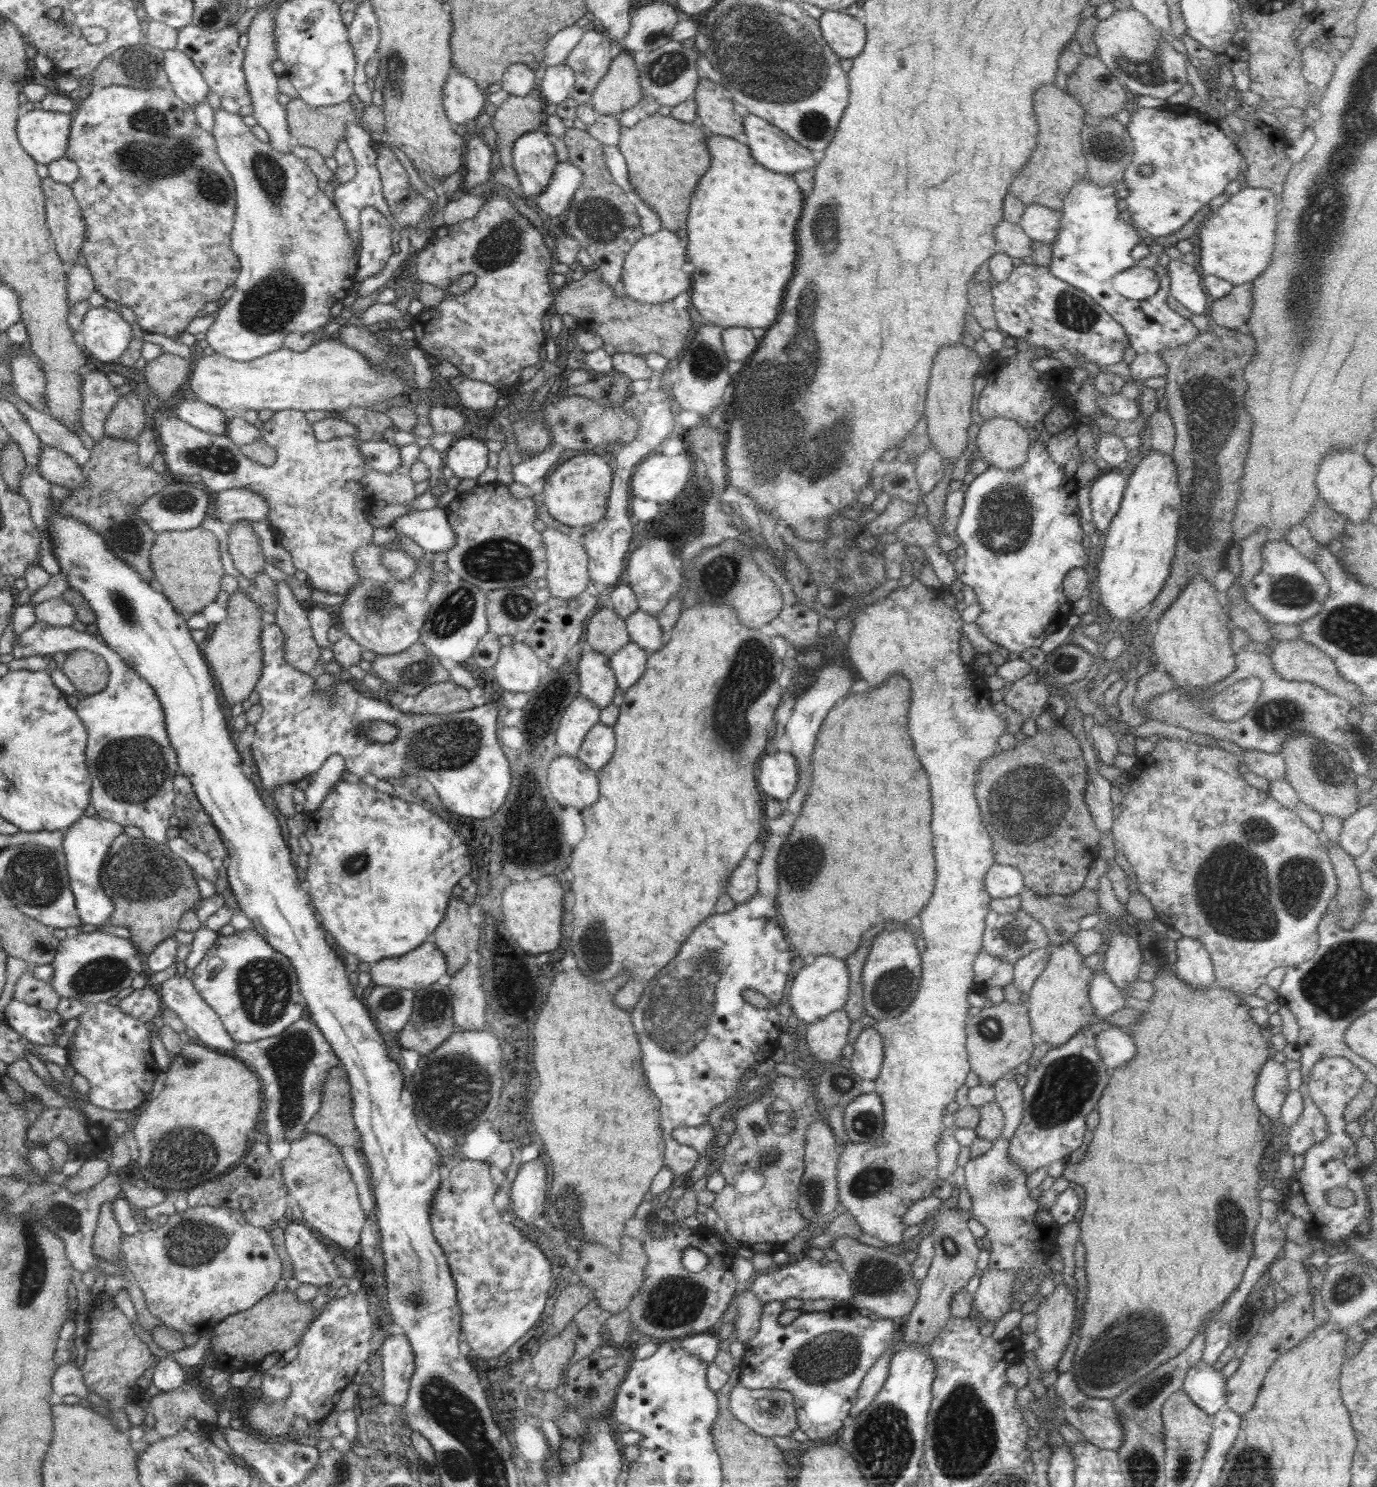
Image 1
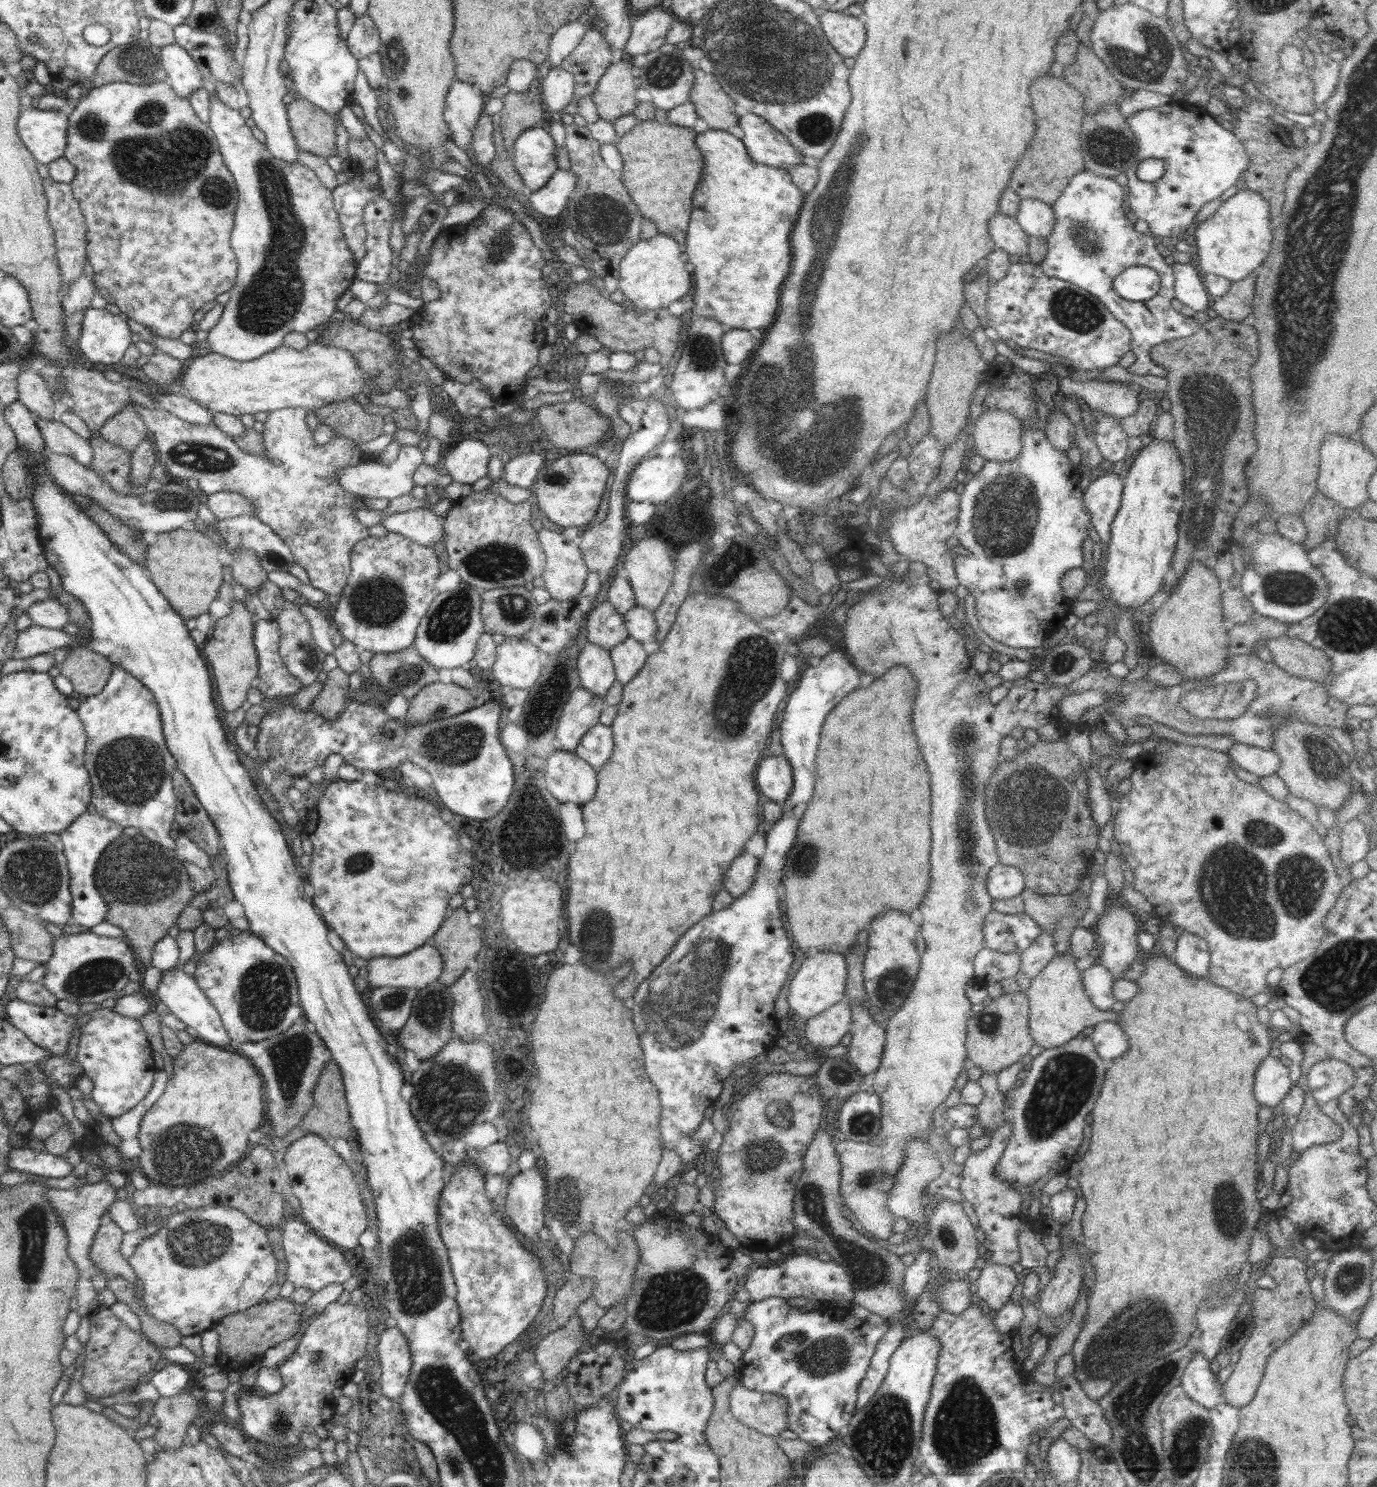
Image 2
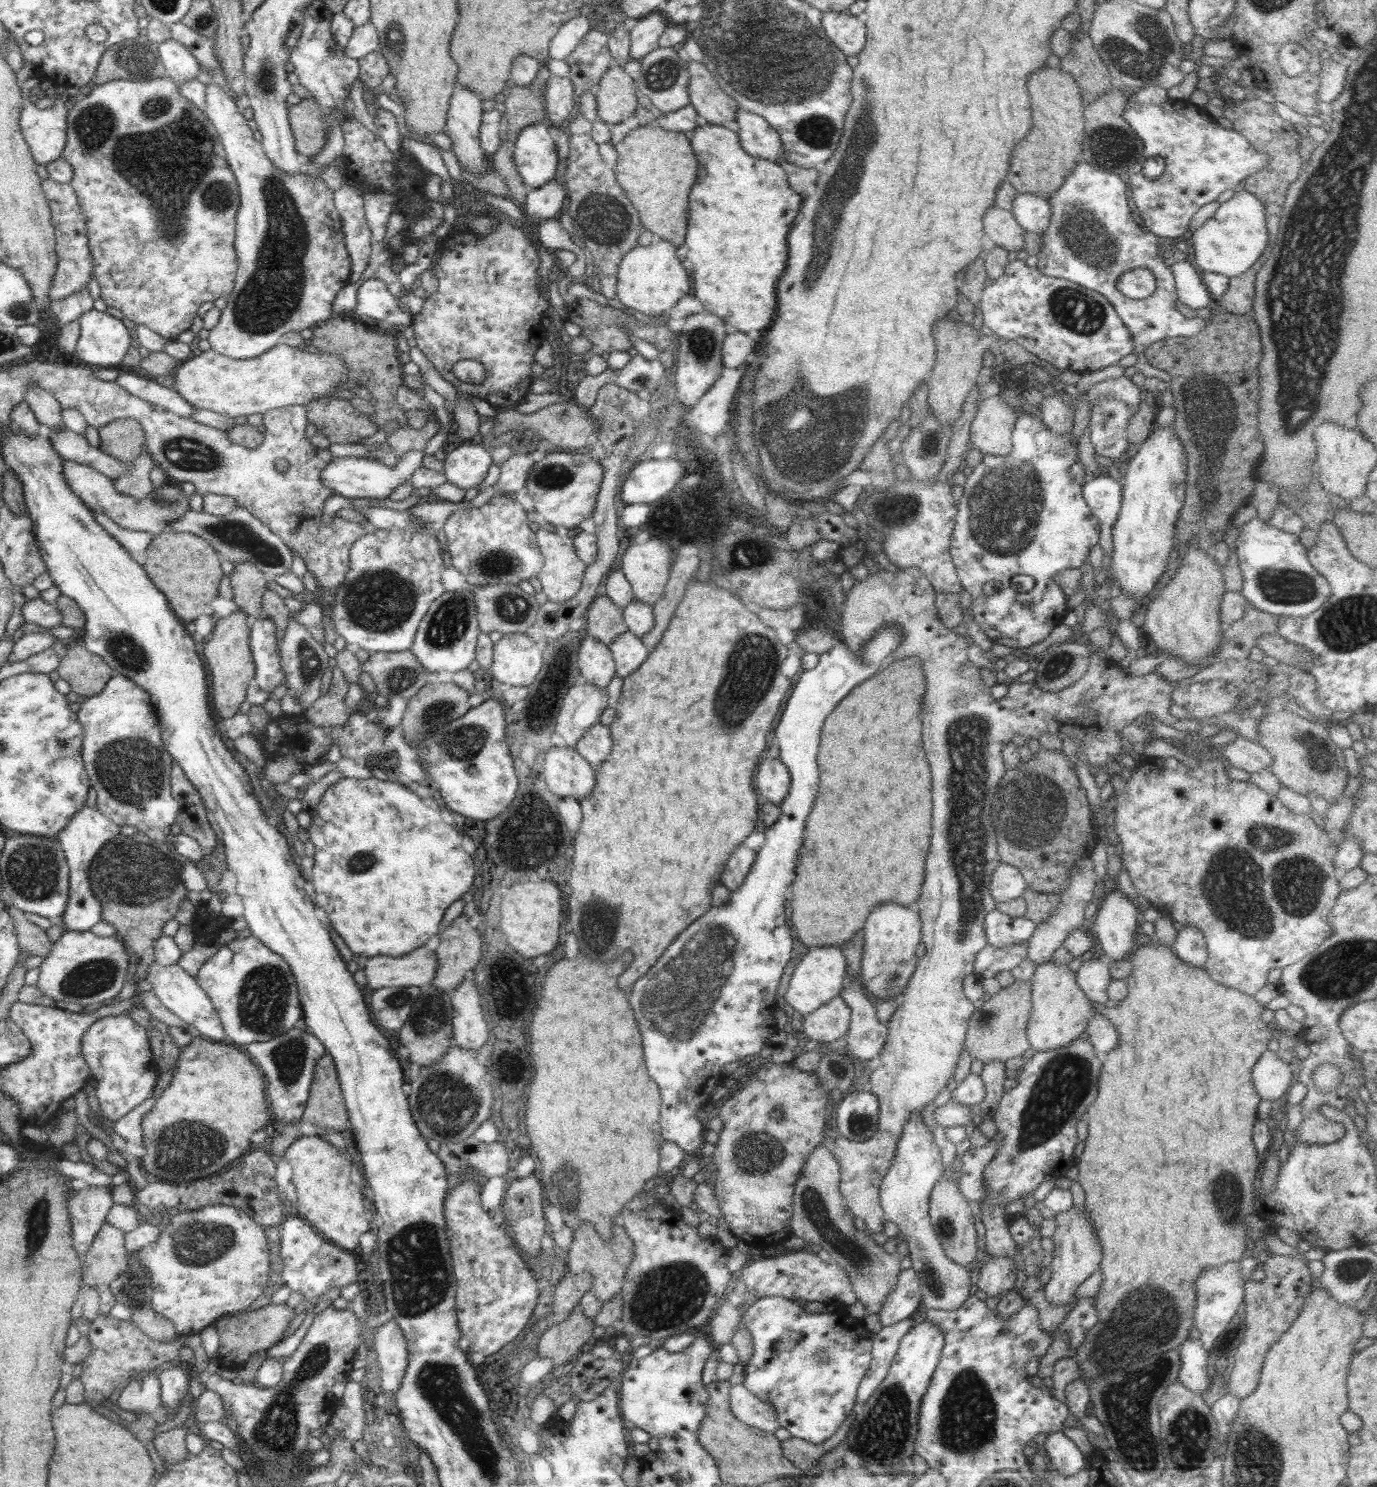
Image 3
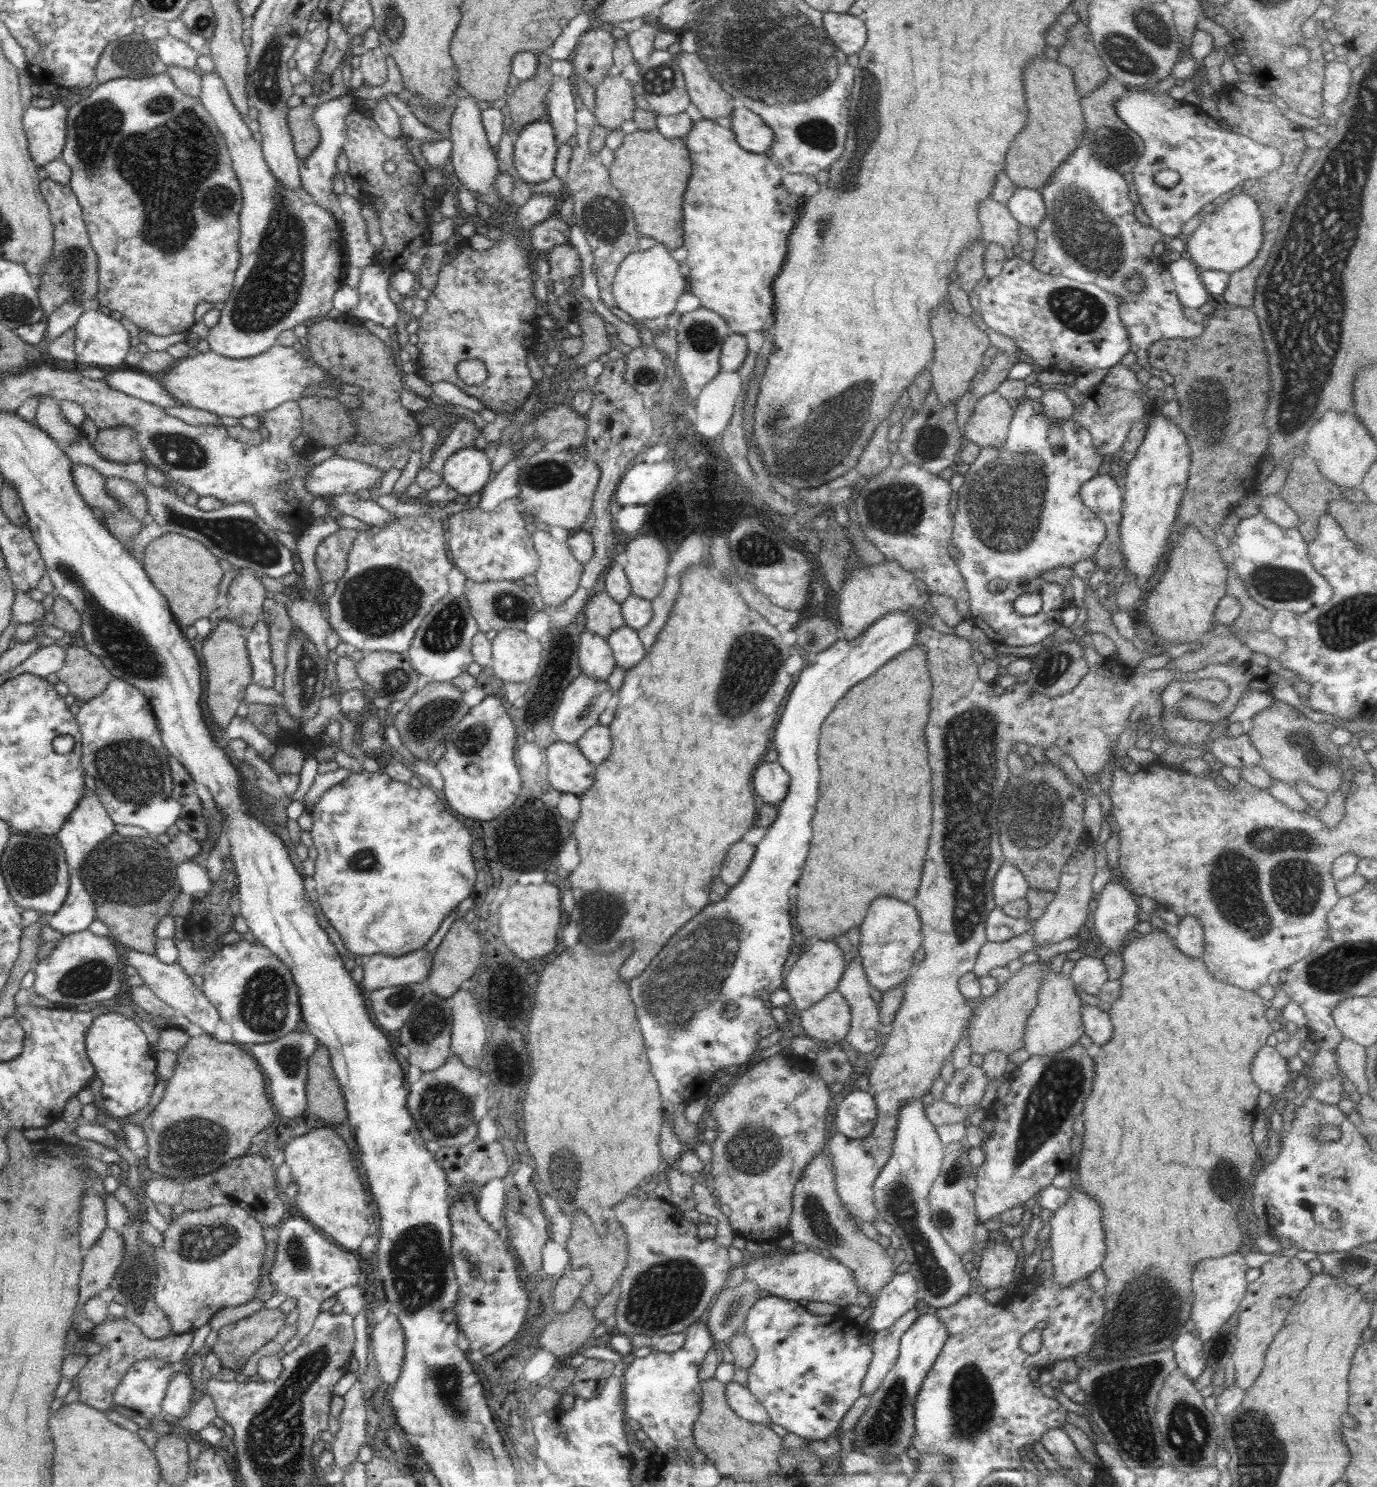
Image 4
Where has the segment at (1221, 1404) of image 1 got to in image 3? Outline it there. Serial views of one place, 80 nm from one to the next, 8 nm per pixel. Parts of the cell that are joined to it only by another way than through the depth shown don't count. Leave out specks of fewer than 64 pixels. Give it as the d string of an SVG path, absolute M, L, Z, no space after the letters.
M1188 1338L1179 1347L1180 1372L1179 1380L1196 1396L1206 1398L1212 1378L1208 1377L1210 1356L1206 1358L1206 1350L1202 1348L1198 1339Z

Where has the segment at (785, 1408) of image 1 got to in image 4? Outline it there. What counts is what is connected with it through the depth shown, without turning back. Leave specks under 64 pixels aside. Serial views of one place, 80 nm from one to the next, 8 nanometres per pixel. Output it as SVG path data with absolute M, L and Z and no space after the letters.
M736 1382L726 1384L726 1401L740 1418L748 1420L749 1423L768 1426L771 1422L766 1409L756 1401L748 1388Z

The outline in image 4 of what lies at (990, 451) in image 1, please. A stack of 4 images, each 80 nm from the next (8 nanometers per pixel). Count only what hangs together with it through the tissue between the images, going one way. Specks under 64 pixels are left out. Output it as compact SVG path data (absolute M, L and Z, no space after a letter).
M997 391L986 394L978 400L968 424L964 426L965 441L975 442L980 448L996 447L997 449L1003 449L1012 418L1014 418L1013 409L1014 402L1004 399Z

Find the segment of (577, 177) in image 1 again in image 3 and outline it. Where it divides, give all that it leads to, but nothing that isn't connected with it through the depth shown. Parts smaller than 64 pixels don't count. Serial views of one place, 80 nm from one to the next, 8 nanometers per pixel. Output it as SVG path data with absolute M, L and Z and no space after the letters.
M552 179L540 188L532 188L525 198L525 215L535 221L556 218L562 204L565 203L566 190L567 186L563 179L560 183Z

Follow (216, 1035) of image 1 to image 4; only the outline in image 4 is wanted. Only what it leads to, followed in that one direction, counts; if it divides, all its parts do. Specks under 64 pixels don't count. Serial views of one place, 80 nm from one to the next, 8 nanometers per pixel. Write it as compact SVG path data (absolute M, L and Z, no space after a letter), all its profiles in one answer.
M130 948L126 951L126 957L123 960L125 965L136 968L137 974L144 981L144 985L150 988L158 998L168 1003L174 1010L180 1010L182 1016L204 1030L204 1033L214 1034L217 1022L221 1019L219 1012L200 990L198 980L188 976L178 963L164 964L155 954L149 955Z

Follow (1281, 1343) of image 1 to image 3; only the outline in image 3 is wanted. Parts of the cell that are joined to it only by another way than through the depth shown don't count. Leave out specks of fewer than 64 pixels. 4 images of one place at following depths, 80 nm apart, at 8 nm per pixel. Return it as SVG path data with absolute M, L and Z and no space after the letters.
M1270 1254L1270 1258L1262 1266L1265 1278L1261 1281L1247 1280L1245 1283L1246 1333L1242 1344L1236 1348L1223 1390L1239 1400L1245 1399L1256 1390L1268 1350L1276 1344L1280 1336L1284 1336L1284 1332L1288 1332L1288 1328L1292 1328L1305 1298L1312 1290L1311 1282L1314 1280L1308 1271L1308 1263L1298 1257Z

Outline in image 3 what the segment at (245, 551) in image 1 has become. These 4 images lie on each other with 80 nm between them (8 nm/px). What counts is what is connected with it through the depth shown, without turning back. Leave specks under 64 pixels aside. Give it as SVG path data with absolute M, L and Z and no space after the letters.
M234 562L234 565L231 572L233 601L237 610L245 612L252 620L262 615L261 602L270 577L251 562Z

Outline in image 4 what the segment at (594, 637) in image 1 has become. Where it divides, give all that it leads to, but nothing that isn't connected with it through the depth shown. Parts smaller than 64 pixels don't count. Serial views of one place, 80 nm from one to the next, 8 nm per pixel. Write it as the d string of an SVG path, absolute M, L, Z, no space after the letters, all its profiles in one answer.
M606 591L594 593L594 596L588 599L584 607L584 616L587 630L599 634L604 640L608 640L611 632L626 625L621 613L621 604Z

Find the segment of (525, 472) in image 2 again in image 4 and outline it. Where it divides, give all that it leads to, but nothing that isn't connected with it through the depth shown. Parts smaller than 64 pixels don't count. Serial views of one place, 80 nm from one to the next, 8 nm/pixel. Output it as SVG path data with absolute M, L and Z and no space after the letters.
M517 459L507 462L498 475L485 484L479 508L482 511L492 511L502 501L518 498L520 494L517 481L518 475L519 466L517 465Z

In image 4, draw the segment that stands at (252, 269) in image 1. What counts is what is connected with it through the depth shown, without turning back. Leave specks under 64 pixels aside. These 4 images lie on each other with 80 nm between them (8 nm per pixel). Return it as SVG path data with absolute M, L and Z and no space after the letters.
M202 73L199 101L215 120L226 141L232 168L244 196L244 208L240 214L240 266L235 272L235 281L230 296L224 301L218 324L209 328L206 338L210 350L232 359L248 359L259 356L271 346L278 344L278 334L297 324L307 324L316 317L326 317L333 308L336 290L345 284L348 268L347 244L342 235L342 223L325 208L318 206L301 186L286 188L270 173L263 157L261 145L252 137L247 121L236 110L227 88L218 73Z

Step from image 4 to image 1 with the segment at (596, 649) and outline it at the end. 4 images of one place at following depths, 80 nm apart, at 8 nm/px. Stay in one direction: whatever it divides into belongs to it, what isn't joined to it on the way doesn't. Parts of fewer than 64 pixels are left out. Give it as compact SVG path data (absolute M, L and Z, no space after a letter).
M587 648L581 651L578 661L579 694L588 697L602 710L612 703L618 687L609 658Z

